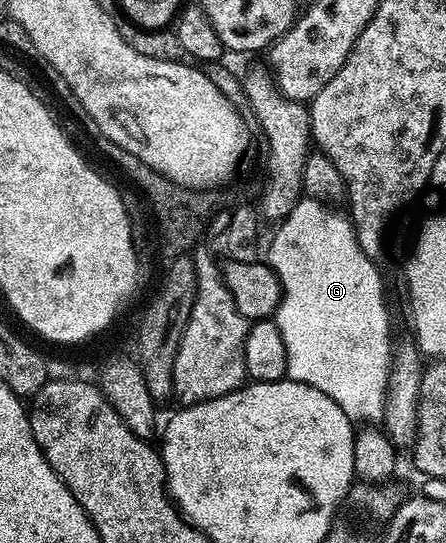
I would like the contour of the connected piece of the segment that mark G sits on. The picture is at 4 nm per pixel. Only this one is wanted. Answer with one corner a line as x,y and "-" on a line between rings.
303,198
298,201
296,210
288,214
288,218
277,225
274,237
270,240
270,258
268,264
274,269
282,284
282,300
279,302
279,308
274,313
272,319
280,330
280,338
284,340
284,350
288,354
288,366
286,375
296,382
304,382
320,394
328,394
344,414
348,414
351,422
370,426
373,420
381,421
386,415
386,393
390,387
390,372
392,369
392,350
390,354
390,312
386,309
386,288
382,285
382,272
377,268
375,261
367,257
365,250
360,246
358,235
354,232
354,225
349,215
333,212
329,203
321,200
312,200

